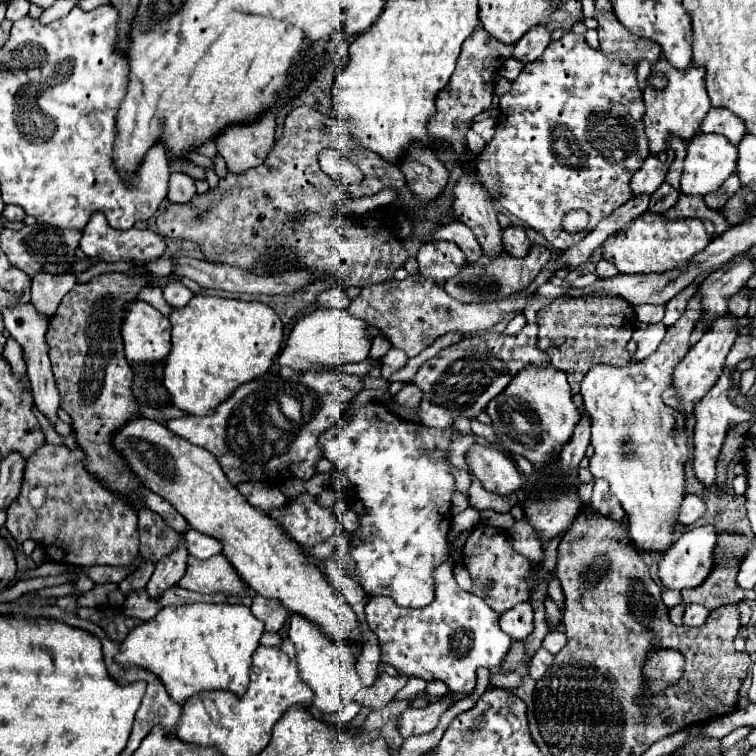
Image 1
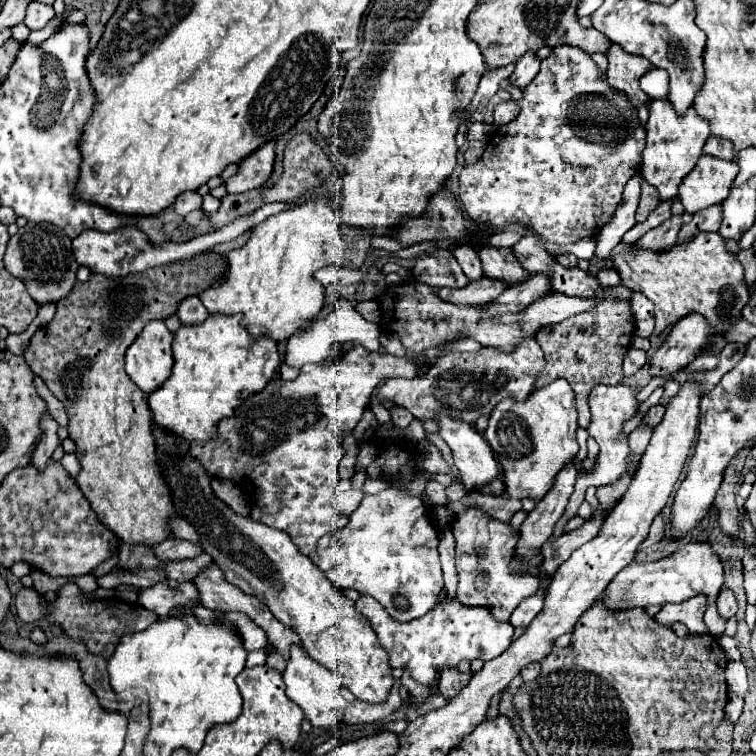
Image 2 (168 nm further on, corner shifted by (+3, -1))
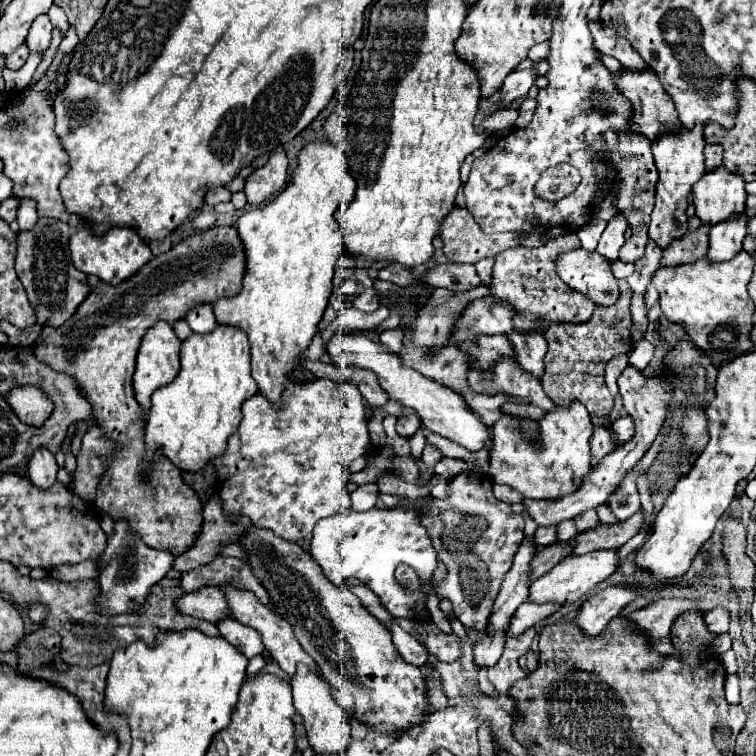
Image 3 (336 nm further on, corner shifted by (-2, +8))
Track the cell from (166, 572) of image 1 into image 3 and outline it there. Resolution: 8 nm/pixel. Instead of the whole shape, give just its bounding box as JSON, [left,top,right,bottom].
[176,586,230,624]

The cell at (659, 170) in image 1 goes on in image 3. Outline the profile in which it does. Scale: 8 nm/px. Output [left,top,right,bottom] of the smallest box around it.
[596,214,630,262]

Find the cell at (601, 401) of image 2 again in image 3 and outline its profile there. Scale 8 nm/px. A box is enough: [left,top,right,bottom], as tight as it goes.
[592,426,612,460]

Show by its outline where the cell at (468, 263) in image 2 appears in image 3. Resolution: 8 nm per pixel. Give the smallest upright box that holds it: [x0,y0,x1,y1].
[476,258,494,284]

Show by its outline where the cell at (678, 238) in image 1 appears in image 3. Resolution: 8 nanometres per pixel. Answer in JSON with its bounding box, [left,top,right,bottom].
[650,252,754,368]

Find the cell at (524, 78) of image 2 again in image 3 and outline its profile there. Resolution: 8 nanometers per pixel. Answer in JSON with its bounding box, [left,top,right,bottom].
[500,68,534,106]

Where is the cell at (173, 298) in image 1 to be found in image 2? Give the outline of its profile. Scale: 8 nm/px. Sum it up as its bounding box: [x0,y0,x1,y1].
[177,297,209,325]

